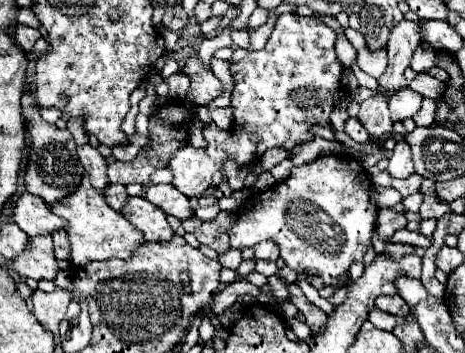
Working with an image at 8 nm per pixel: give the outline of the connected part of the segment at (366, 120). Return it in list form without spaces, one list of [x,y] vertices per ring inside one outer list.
[[[369,98],[361,102],[357,118],[373,138],[383,138],[385,134],[393,132],[393,120],[389,116],[385,98]]]

